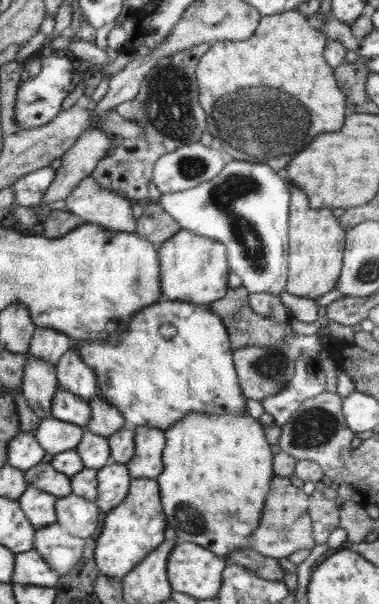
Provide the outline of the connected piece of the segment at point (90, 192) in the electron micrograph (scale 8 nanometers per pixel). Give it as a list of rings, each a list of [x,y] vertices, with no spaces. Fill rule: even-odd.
[[[92,175],[86,176],[63,200],[70,212],[80,216],[80,221],[128,233],[137,228],[132,203],[120,192],[100,186]]]

